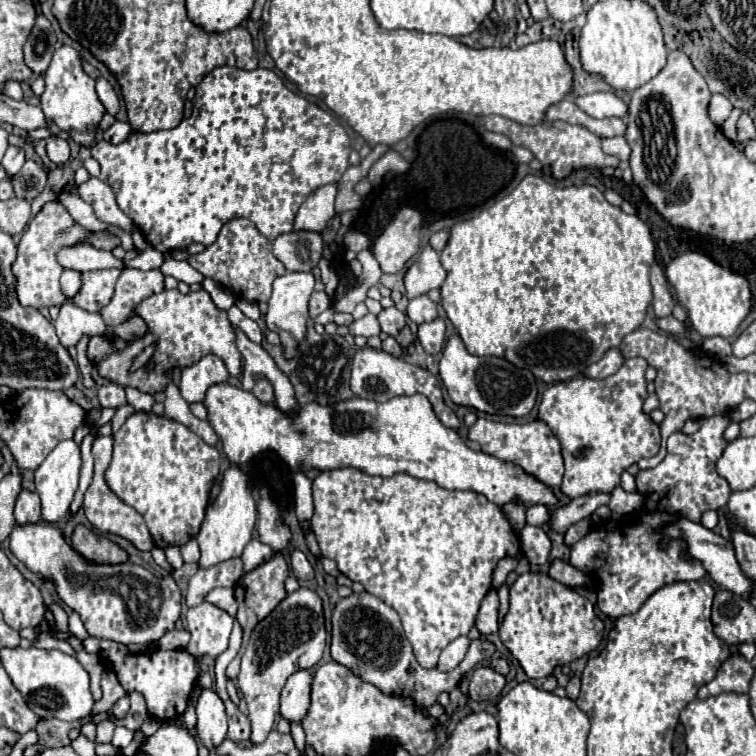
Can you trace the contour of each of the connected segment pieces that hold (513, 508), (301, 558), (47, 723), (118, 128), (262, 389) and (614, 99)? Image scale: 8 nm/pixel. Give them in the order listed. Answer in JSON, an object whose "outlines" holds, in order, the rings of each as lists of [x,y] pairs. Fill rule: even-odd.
{"outlines":[[[[505,504],[503,512],[517,532],[525,526],[525,508],[521,504]]],[[[293,550],[293,554],[291,554],[291,570],[293,570],[293,576],[297,580],[313,580],[315,578],[313,566],[309,564],[307,556],[301,550]]],[[[45,718],[45,720],[39,720],[35,730],[39,734],[39,746],[43,748],[61,748],[71,744],[67,736],[71,730],[69,722],[63,722],[57,718]]],[[[115,122],[109,130],[105,130],[103,138],[105,138],[109,144],[121,144],[129,134],[131,134],[129,122]]],[[[259,380],[253,388],[253,394],[263,402],[263,404],[271,404],[275,398],[273,398],[273,388],[267,380]]],[[[595,92],[577,96],[575,104],[591,118],[625,118],[627,104],[615,92]]]]}

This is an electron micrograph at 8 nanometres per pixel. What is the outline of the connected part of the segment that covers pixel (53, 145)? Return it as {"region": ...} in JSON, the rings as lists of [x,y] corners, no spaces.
{"region":[[[61,136],[49,138],[45,150],[47,150],[49,160],[55,162],[55,164],[63,164],[63,162],[69,160],[69,144],[67,144],[67,140],[61,138]]]}

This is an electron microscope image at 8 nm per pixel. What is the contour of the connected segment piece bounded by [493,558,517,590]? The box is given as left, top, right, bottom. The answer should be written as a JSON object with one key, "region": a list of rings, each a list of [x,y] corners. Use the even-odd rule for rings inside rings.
{"region":[[[503,558],[503,560],[499,560],[499,564],[495,568],[495,574],[493,574],[493,588],[499,590],[505,584],[507,574],[513,572],[515,568],[517,568],[517,560],[515,558]]]}

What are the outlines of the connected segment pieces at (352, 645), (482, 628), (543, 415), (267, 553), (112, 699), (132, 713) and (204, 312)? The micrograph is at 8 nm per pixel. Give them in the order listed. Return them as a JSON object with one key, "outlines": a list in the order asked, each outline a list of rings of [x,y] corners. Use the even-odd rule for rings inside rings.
{"outlines":[[[[369,592],[351,594],[341,598],[333,608],[333,632],[331,632],[331,656],[335,662],[353,670],[361,680],[377,686],[385,694],[403,694],[411,696],[419,706],[429,708],[437,702],[441,692],[451,692],[461,676],[475,668],[475,664],[491,658],[495,646],[487,640],[471,640],[471,646],[463,658],[463,662],[451,672],[441,672],[437,668],[423,668],[413,656],[411,644],[405,638],[399,614],[389,608],[383,600]]],[[[491,590],[483,604],[481,604],[481,610],[479,610],[479,616],[477,616],[477,630],[483,634],[483,636],[489,636],[489,634],[495,634],[499,630],[499,624],[497,624],[497,608],[499,608],[499,600],[497,600],[497,592]]],[[[629,358],[613,376],[595,380],[578,375],[571,380],[551,384],[545,390],[539,406],[539,418],[549,424],[549,428],[561,442],[565,460],[565,476],[561,482],[561,490],[569,498],[577,498],[591,492],[611,492],[615,486],[619,486],[623,470],[627,470],[631,464],[637,464],[637,460],[651,458],[659,452],[659,426],[649,418],[649,414],[643,412],[643,402],[647,398],[647,366],[649,364],[645,358]]],[[[251,540],[249,544],[247,544],[247,548],[245,548],[245,552],[243,552],[243,570],[245,572],[251,572],[253,568],[257,568],[259,564],[263,564],[265,560],[269,560],[273,556],[273,550],[267,546],[267,544],[263,544],[263,542],[259,542],[259,540]]],[[[106,669],[102,674],[103,680],[105,680],[105,682],[101,684],[102,697],[99,702],[95,702],[93,714],[99,714],[100,712],[111,709],[117,700],[127,694],[112,670]]],[[[129,692],[127,694],[129,700],[131,700],[131,710],[127,714],[127,718],[117,719],[115,716],[111,716],[111,720],[115,726],[127,726],[131,730],[139,730],[143,720],[147,718],[147,706],[145,706],[145,698],[139,694],[139,692]]],[[[163,290],[161,294],[155,294],[147,300],[143,300],[137,308],[137,314],[143,316],[143,320],[147,322],[147,334],[139,340],[135,340],[133,344],[127,344],[123,340],[115,340],[115,348],[117,352],[113,352],[111,356],[107,356],[97,368],[99,374],[119,386],[133,386],[141,392],[163,392],[169,378],[165,372],[175,368],[175,366],[189,366],[193,362],[197,362],[203,354],[213,352],[217,354],[231,376],[239,376],[241,372],[241,354],[235,346],[235,334],[233,334],[233,326],[227,322],[227,312],[215,308],[213,300],[209,298],[209,294],[205,290],[199,292],[189,292],[189,294],[181,294],[179,290]],[[151,342],[157,342],[157,350],[153,354],[155,360],[155,368],[151,372],[147,372],[145,368],[139,368],[135,374],[129,372],[131,362],[135,360],[135,356],[139,356],[143,352],[145,346],[149,346]]]]}

